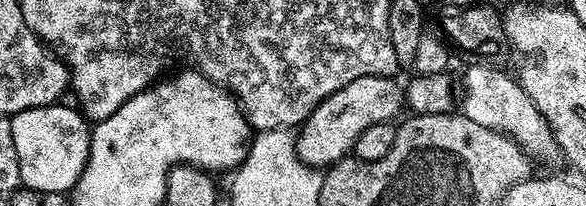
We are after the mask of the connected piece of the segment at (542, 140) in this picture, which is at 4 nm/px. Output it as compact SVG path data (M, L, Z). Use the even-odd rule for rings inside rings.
M476 64L464 72L464 108L462 114L470 118L470 122L478 122L478 126L493 128L511 136L525 152L535 154L543 148L552 148L554 141L548 123L542 118L540 111L534 106L532 99L524 93L515 79L512 80L504 72L496 68L487 68L484 64Z

